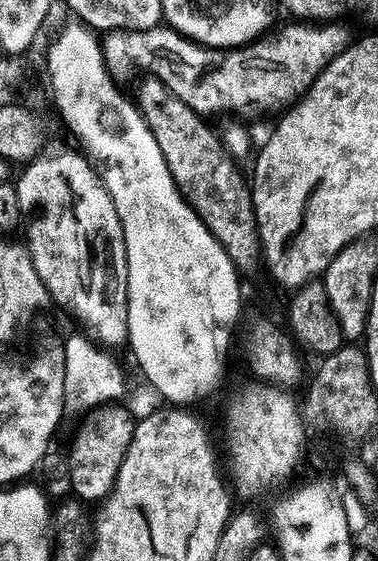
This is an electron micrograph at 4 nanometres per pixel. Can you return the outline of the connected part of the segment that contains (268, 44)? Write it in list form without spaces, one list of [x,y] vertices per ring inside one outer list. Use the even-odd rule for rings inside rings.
[[[338,22],[291,23],[245,46],[226,49],[199,46],[169,28],[112,30],[101,39],[102,59],[111,78],[122,80],[125,74],[133,72],[135,66],[143,70],[143,75],[162,81],[171,95],[201,116],[226,114],[252,104],[256,114],[278,108],[282,110],[302,97],[316,76],[340,52],[346,50],[352,40]]]

